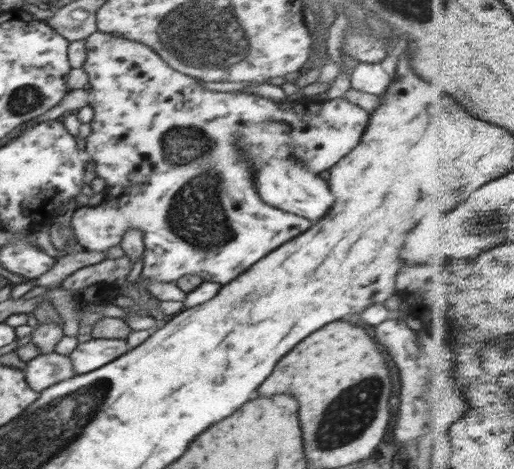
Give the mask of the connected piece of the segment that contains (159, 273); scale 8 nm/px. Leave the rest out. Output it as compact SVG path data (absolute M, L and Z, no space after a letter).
M93 32L88 38L85 38L86 45L86 60L82 68L88 75L88 83L92 87L92 96L94 100L89 103L89 106L94 110L94 117L90 123L91 132L86 139L85 150L88 156L94 160L96 164L96 176L104 178L106 181L106 191L104 192L104 200L97 206L86 205L85 207L77 208L71 216L71 228L75 232L77 242L85 250L95 250L96 252L107 252L110 248L118 246L121 243L122 237L127 233L127 230L135 228L141 231L143 235L143 243L145 251L143 252L143 268L141 277L148 278L150 281L172 282L176 283L179 278L187 276L187 274L196 274L208 282L220 282L220 284L228 284L230 280L234 280L236 276L240 276L244 270L248 270L254 262L258 262L260 258L264 258L264 254L270 254L272 250L276 250L278 246L282 246L284 242L292 240L294 236L306 232L312 224L306 218L298 218L298 216L290 216L282 210L264 204L258 196L258 190L252 182L252 170L248 170L251 166L249 162L245 162L241 158L241 150L237 145L237 134L240 128L244 126L244 122L262 122L262 121L282 121L289 124L291 128L291 144L287 151L289 155L300 159L308 165L308 168L313 173L320 174L323 170L331 169L339 160L342 160L353 148L360 142L364 131L367 130L370 113L363 108L360 108L355 101L348 100L344 96L332 99L329 101L320 101L317 106L309 105L307 101L292 102L274 102L265 97L258 97L251 93L242 93L242 91L234 92L216 92L208 91L200 86L198 78L192 78L187 74L182 74L174 70L167 62L162 60L160 55L156 55L150 47L141 42L134 42L127 38L120 38L112 32Z

